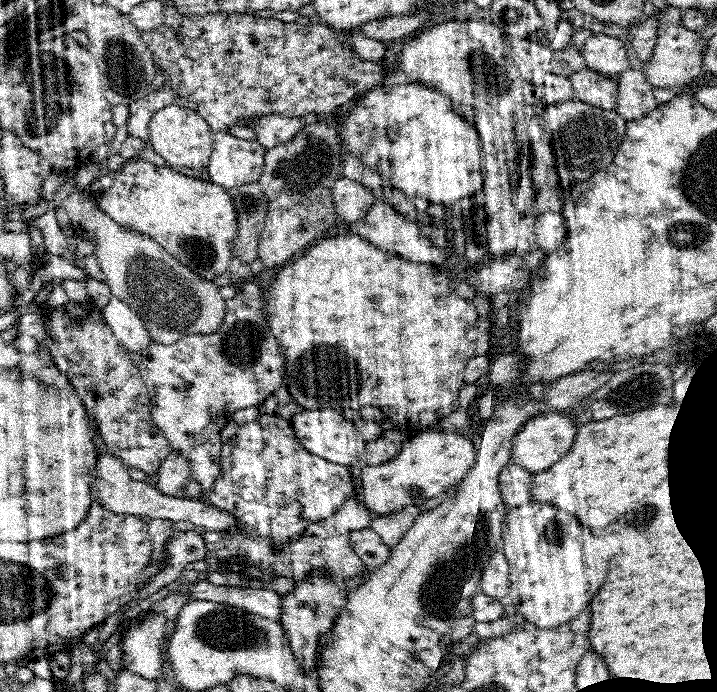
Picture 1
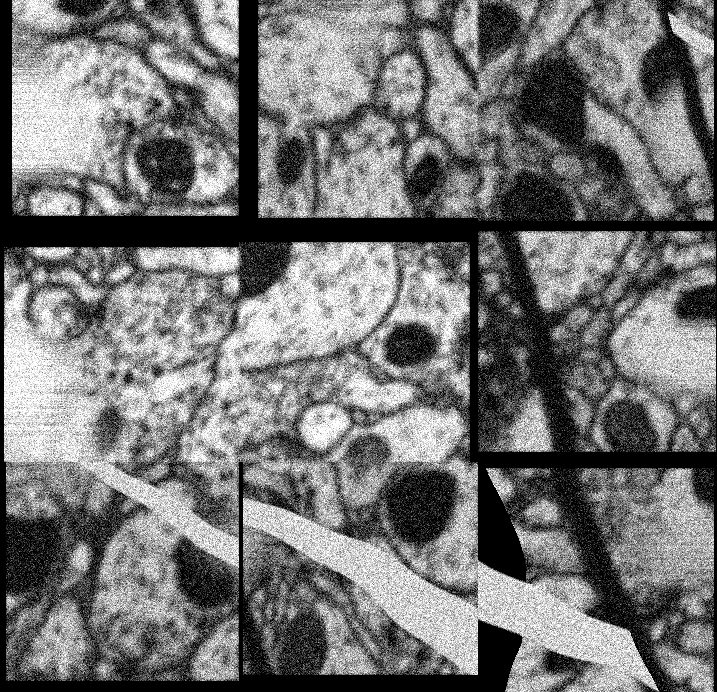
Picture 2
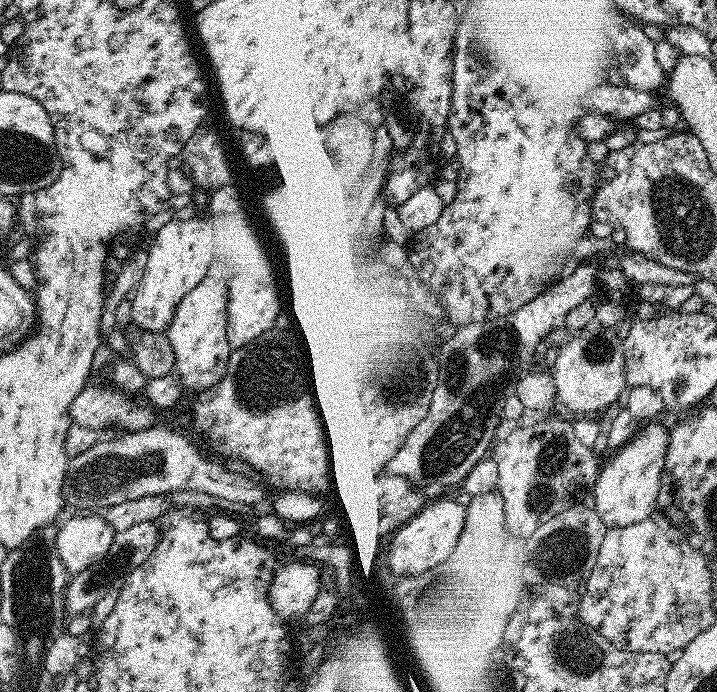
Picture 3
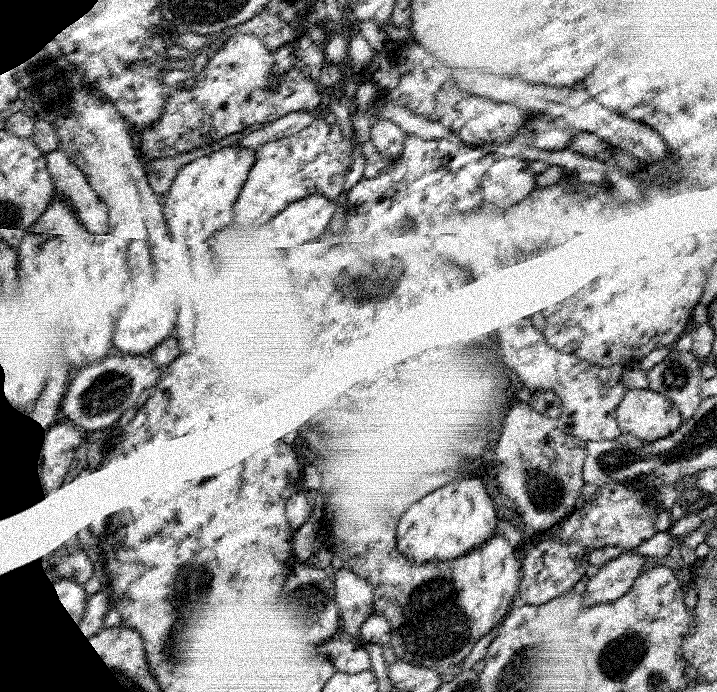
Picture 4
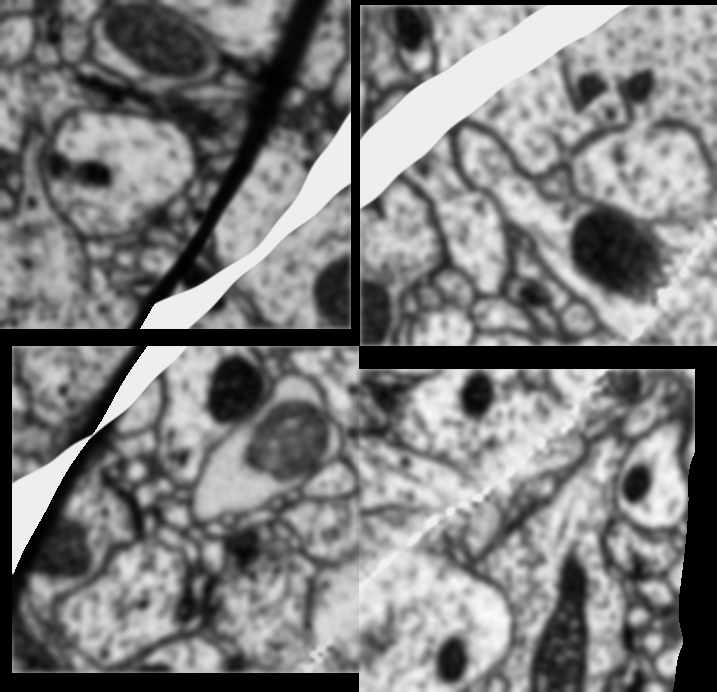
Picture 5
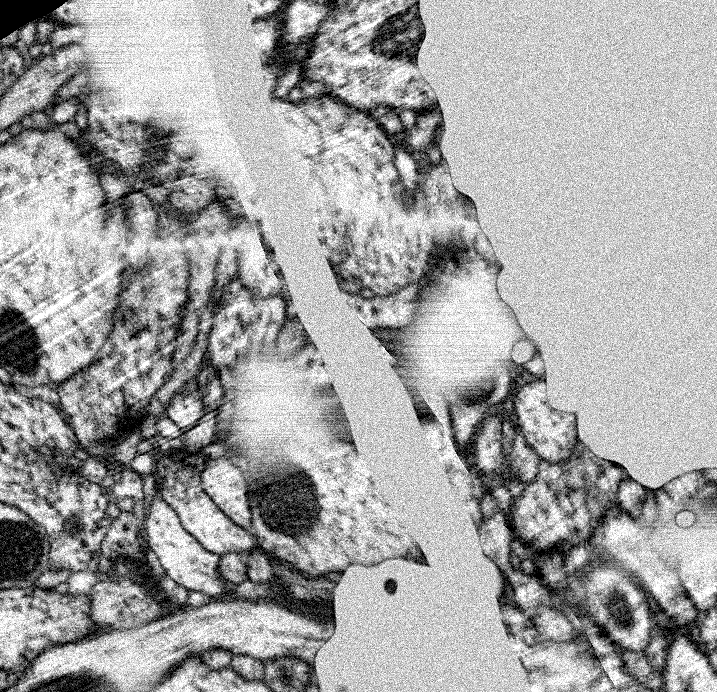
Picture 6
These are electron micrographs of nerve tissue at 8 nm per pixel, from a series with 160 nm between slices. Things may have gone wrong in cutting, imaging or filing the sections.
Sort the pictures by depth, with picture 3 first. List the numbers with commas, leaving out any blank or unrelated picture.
3, 6, 4, 1, 5, 2

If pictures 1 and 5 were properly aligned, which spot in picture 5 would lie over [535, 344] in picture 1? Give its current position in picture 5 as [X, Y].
[332, 94]

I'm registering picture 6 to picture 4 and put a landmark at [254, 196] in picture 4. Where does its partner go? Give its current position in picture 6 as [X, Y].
[203, 531]

